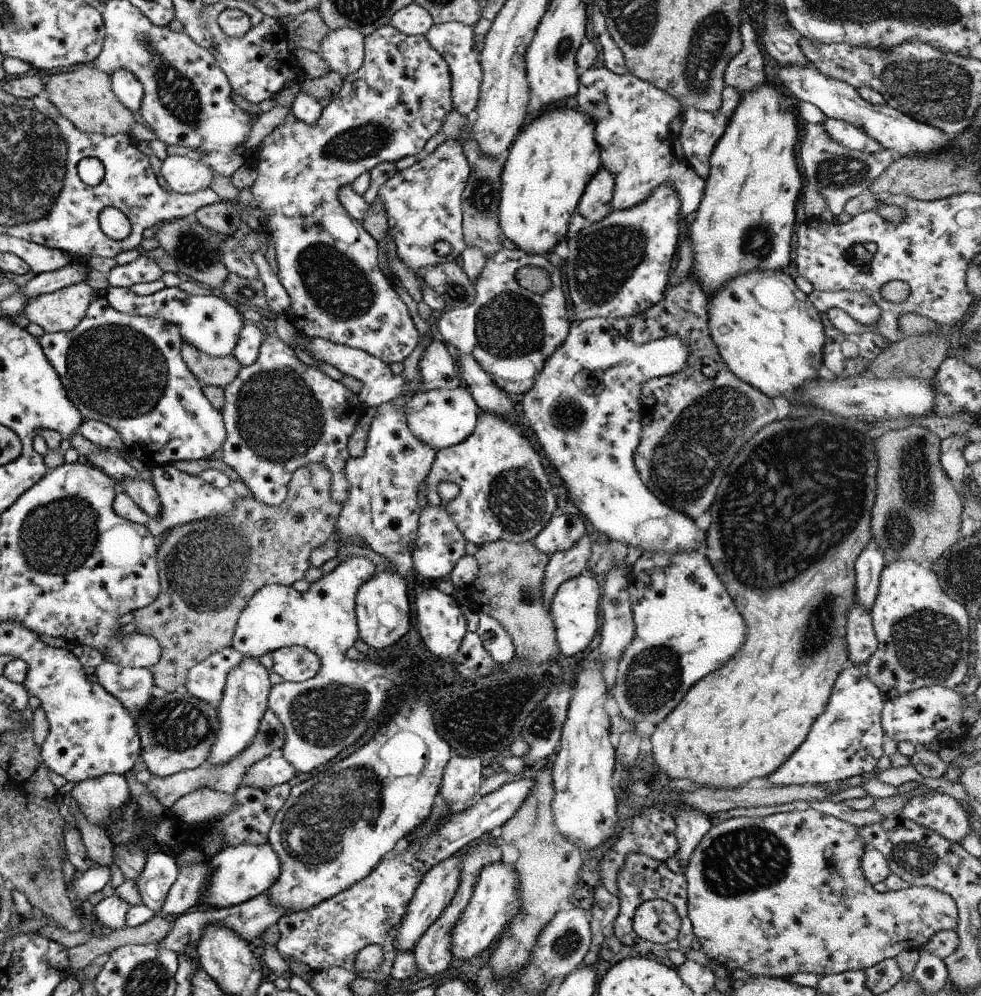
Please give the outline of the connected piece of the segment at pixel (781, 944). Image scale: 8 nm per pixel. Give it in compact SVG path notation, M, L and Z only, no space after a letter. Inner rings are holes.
M804 806L801 811L777 813L765 818L733 817L720 821L712 826L703 837L692 857L683 876L687 878L687 916L691 921L694 935L700 942L702 952L725 969L743 969L754 976L775 977L788 979L796 973L813 973L818 976L844 973L845 971L864 971L885 960L894 958L904 950L920 950L923 945L936 934L944 930L956 930L960 916L953 899L929 887L909 886L900 891L878 893L863 876L860 860L867 848L863 839L857 834L857 828L840 819L840 816L821 815L815 809Z

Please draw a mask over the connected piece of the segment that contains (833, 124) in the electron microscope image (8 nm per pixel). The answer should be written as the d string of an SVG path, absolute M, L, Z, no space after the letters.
M827 118L824 128L835 142L849 149L865 151L870 154L883 150L876 140L865 134L859 127L844 120Z

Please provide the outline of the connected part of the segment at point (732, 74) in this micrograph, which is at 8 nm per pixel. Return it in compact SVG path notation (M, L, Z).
M748 22L740 24L739 32L743 48L728 64L725 71L725 84L736 88L740 93L752 93L766 82L764 60L758 48L754 28Z

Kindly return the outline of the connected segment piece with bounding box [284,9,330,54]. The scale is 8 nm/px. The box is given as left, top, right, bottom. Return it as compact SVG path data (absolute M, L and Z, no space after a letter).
M318 9L294 17L284 28L290 41L295 42L298 47L307 47L310 52L316 54L322 52L319 44L330 30L320 17Z

